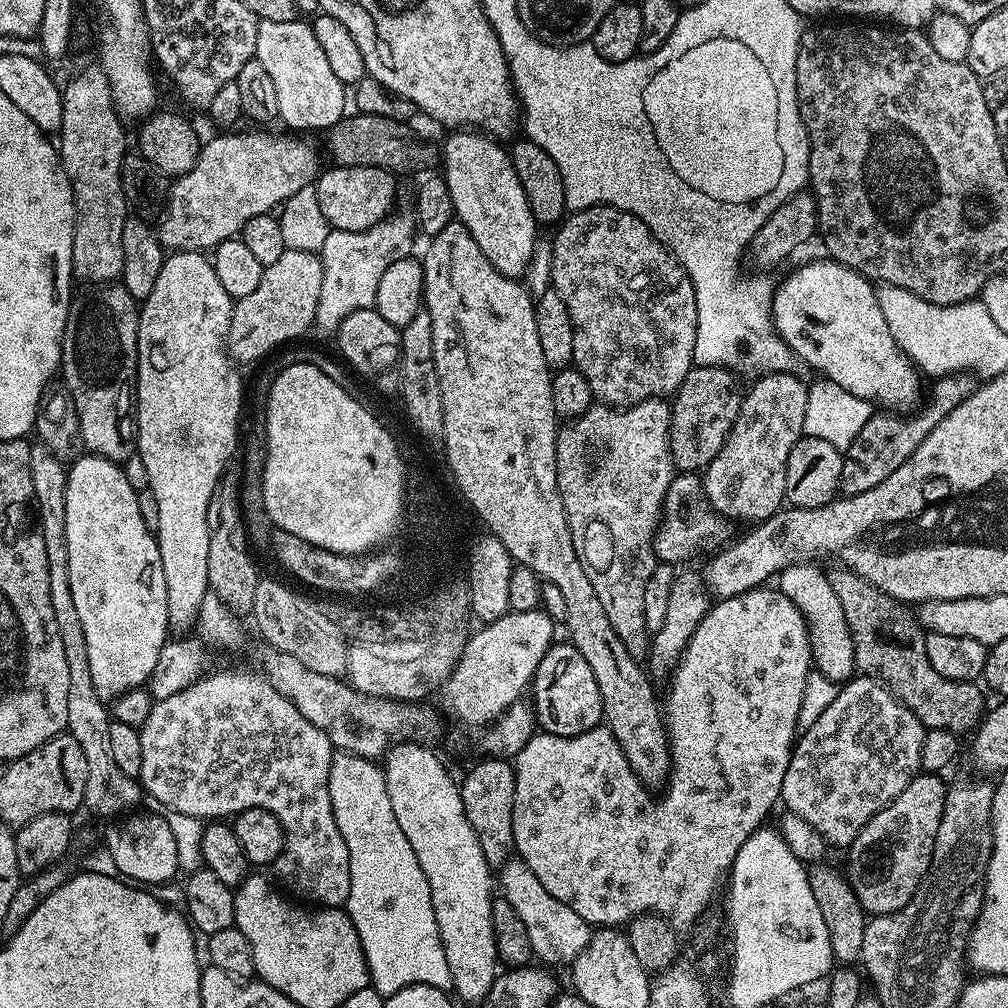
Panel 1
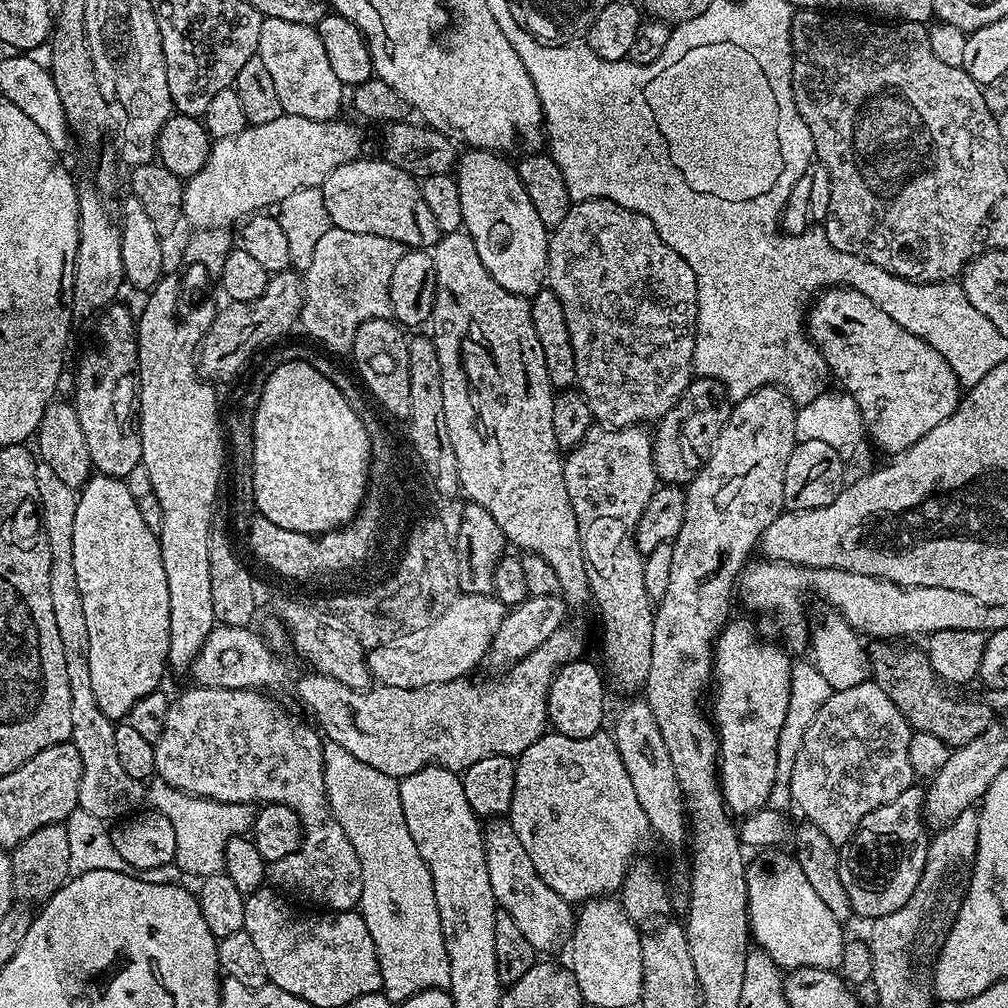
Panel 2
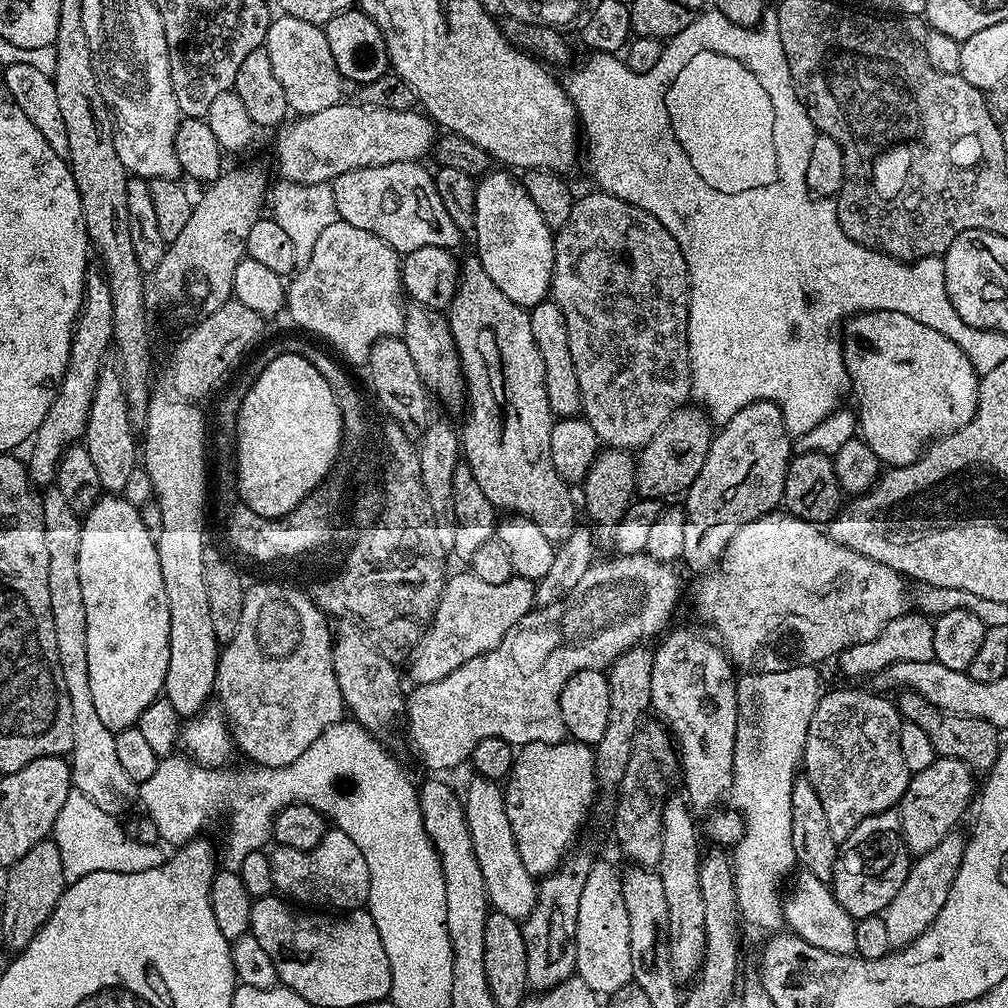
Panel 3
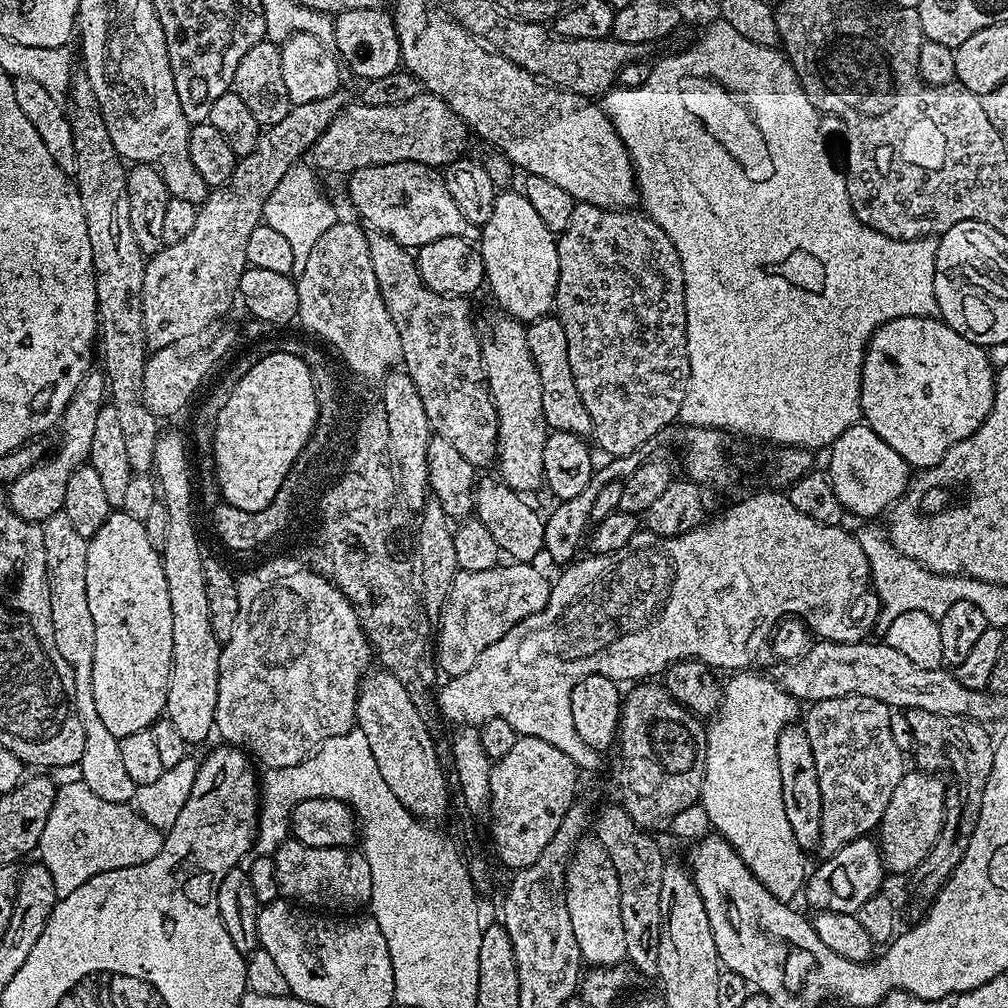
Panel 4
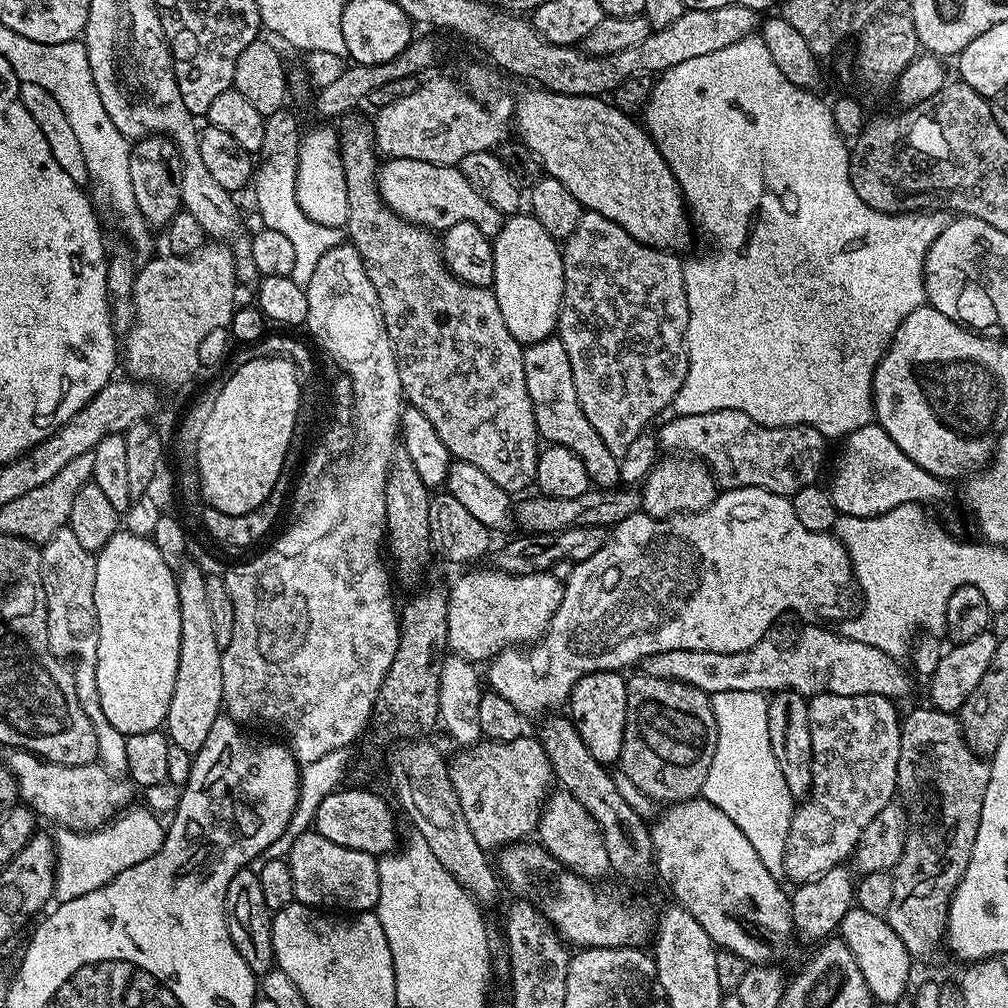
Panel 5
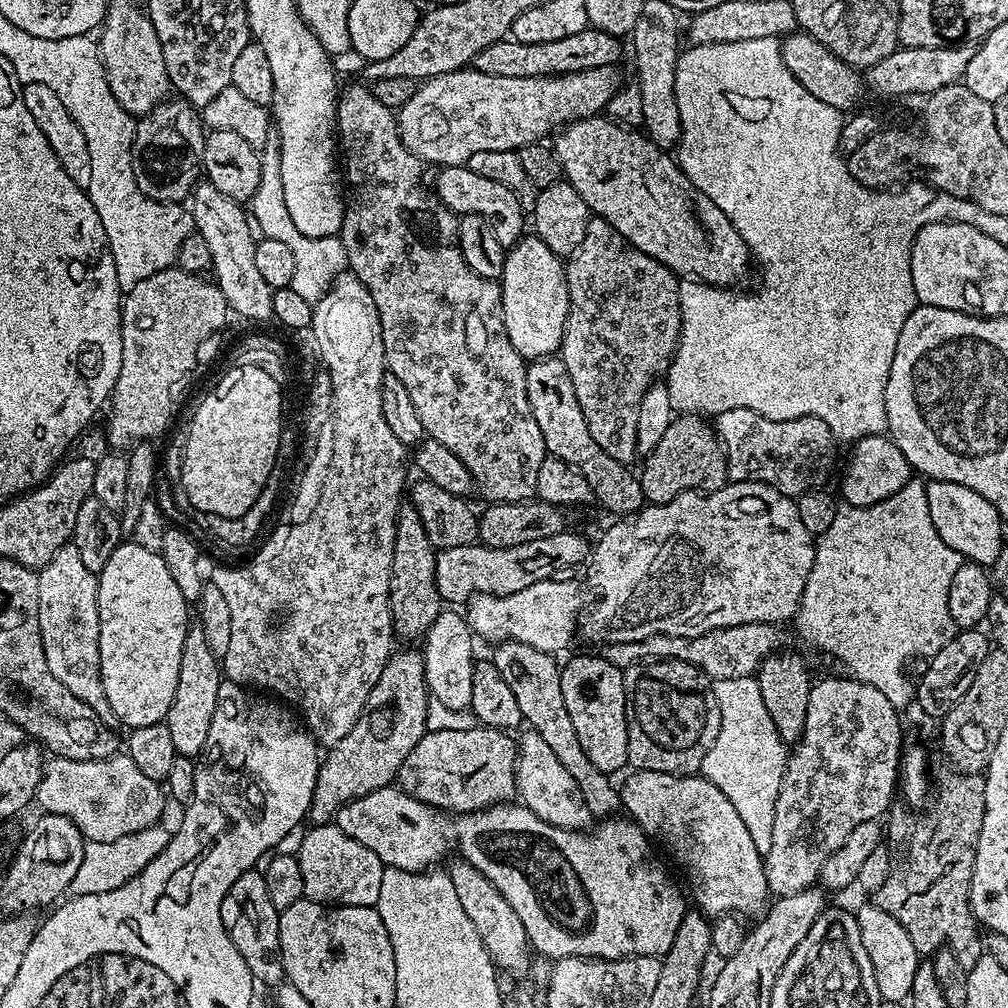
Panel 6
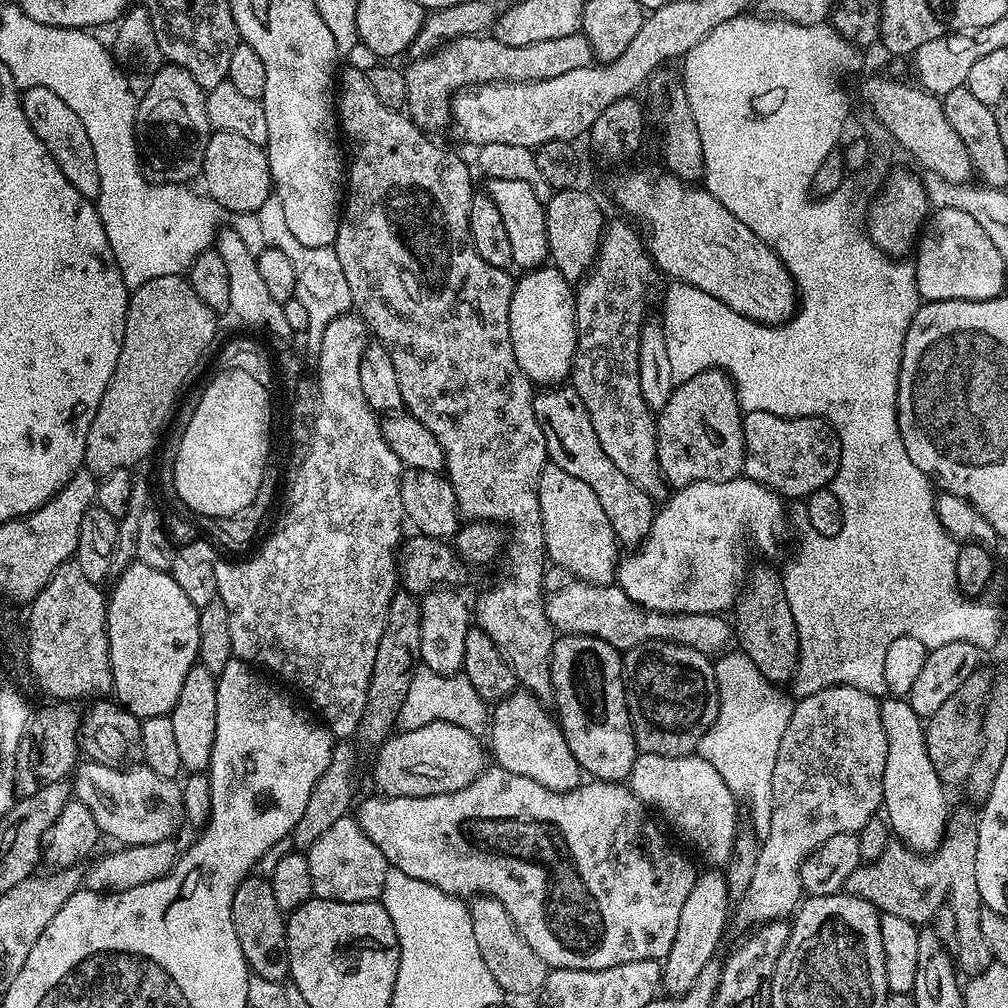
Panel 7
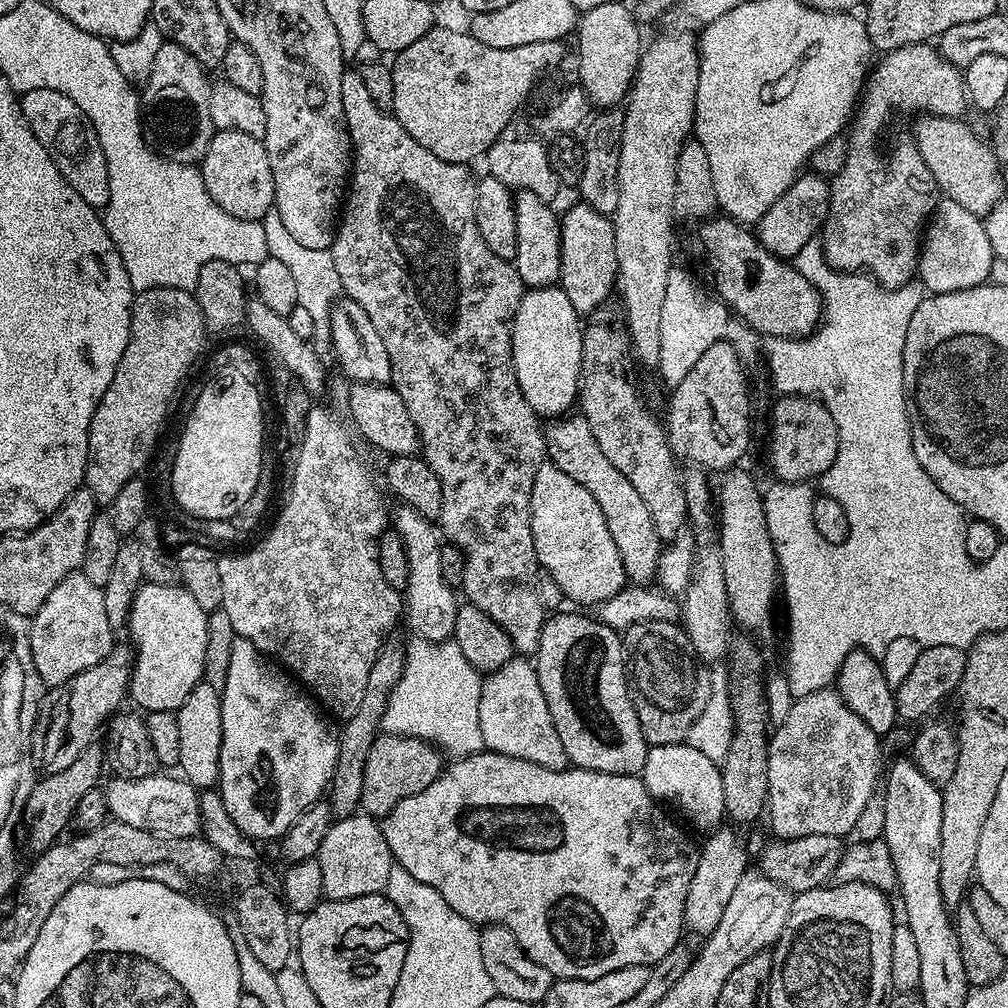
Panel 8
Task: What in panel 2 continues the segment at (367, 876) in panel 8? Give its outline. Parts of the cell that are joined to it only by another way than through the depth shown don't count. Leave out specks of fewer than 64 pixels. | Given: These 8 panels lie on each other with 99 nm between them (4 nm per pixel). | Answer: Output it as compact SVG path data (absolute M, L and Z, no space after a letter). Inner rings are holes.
M316 804L302 808L304 841L297 852L286 854L271 865L270 880L281 893L297 901L305 900L300 901L305 905L315 906L320 910L347 912L360 903L362 866L356 848L350 846L350 838L346 838L346 830L342 830L338 821L326 818L325 809L321 805L320 808Z

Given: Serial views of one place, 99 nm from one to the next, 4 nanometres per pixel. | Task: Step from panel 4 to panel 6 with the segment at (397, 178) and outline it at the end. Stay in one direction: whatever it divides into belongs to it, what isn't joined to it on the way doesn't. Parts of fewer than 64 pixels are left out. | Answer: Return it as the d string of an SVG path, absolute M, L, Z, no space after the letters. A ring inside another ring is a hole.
M444 166L439 169L434 183L434 191L457 217L478 214L490 222L498 242L507 250L514 247L526 232L526 210L520 199L502 182L494 182L494 178L482 178L482 174L474 174L467 166Z

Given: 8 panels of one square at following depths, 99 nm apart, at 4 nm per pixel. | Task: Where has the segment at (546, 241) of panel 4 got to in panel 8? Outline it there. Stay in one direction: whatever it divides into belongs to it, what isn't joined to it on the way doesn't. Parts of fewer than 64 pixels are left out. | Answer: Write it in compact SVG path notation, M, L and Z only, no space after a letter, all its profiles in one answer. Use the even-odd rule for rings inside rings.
M558 286L534 288L525 291L520 309L516 311L516 320L512 323L512 361L514 362L514 370L518 378L518 386L526 398L526 402L530 402L530 406L535 410L536 415L541 418L559 418L571 413L577 403L580 394L580 374L584 371L584 328L582 323L580 324L580 320L582 320L582 316L581 313L574 310L574 302L570 302L570 298L566 298L566 294Z

